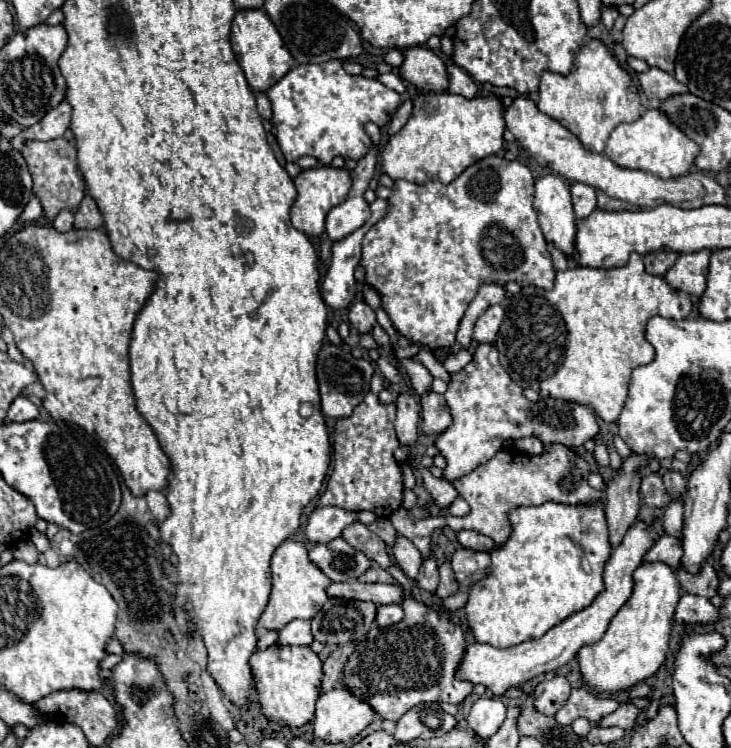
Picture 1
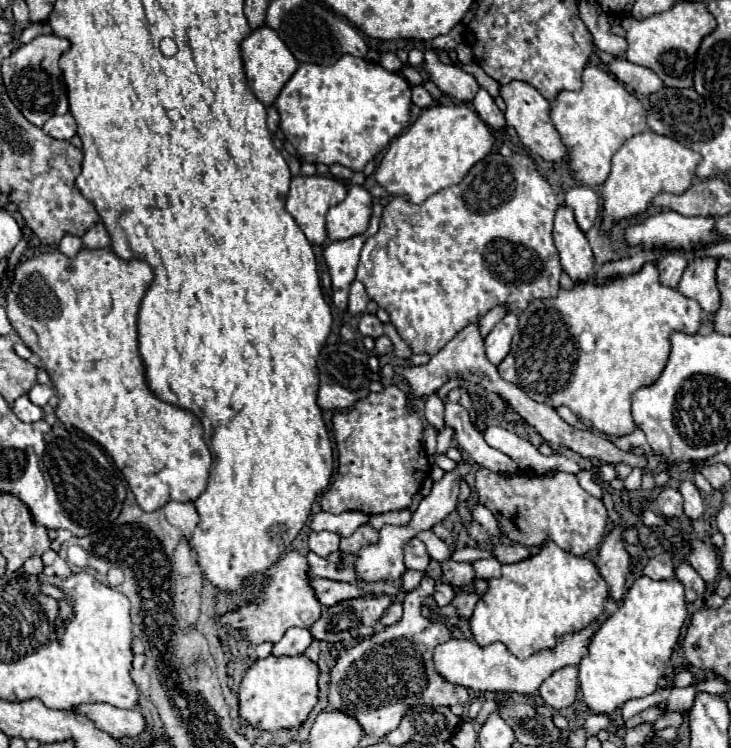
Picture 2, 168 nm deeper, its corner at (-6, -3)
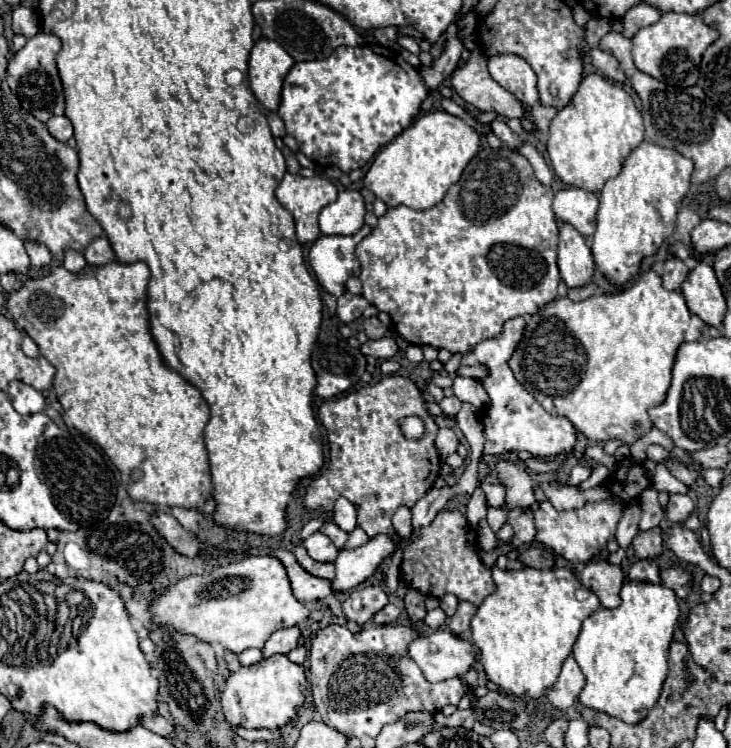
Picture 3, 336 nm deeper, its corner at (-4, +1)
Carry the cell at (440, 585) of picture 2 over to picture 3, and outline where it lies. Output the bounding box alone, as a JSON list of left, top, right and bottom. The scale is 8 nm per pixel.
[438,593,458,615]

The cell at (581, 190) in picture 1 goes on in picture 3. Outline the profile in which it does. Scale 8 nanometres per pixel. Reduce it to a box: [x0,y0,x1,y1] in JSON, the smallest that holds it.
[554,187,598,237]

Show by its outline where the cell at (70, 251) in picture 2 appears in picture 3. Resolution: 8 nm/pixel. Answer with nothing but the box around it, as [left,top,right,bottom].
[64,249,86,273]

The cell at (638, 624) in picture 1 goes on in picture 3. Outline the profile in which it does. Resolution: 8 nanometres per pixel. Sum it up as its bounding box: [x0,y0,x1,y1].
[572,581,680,723]

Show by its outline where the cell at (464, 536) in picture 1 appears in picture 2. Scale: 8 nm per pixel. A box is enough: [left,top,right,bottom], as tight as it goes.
[496,543,532,563]

